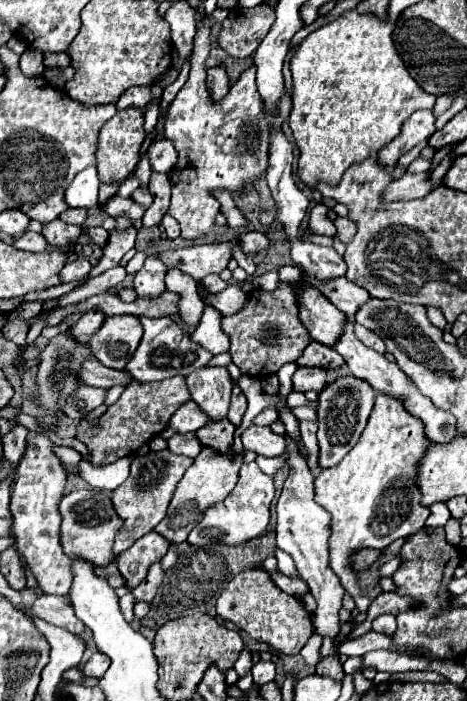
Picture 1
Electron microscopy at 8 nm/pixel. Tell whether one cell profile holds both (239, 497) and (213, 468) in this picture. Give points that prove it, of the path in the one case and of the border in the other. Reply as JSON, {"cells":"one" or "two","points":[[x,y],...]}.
{"cells":"two","points":[[204,517],[206,510],[211,509],[214,504],[225,500],[226,496],[232,492],[234,486],[238,483],[240,468],[245,464]]}

